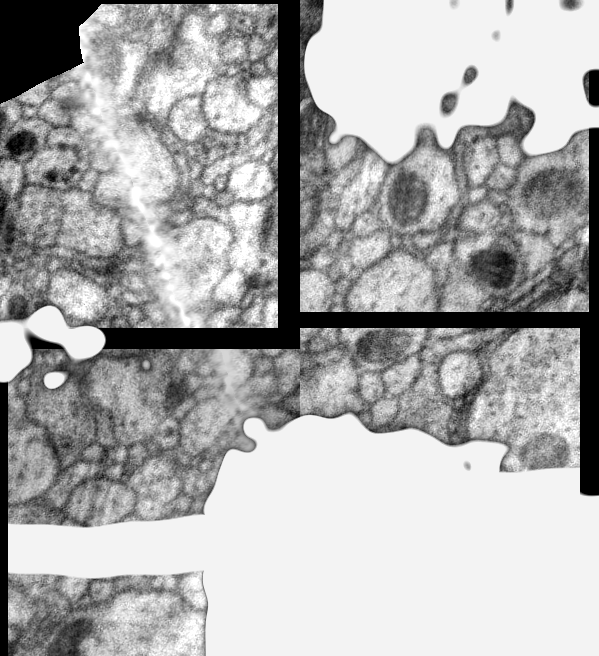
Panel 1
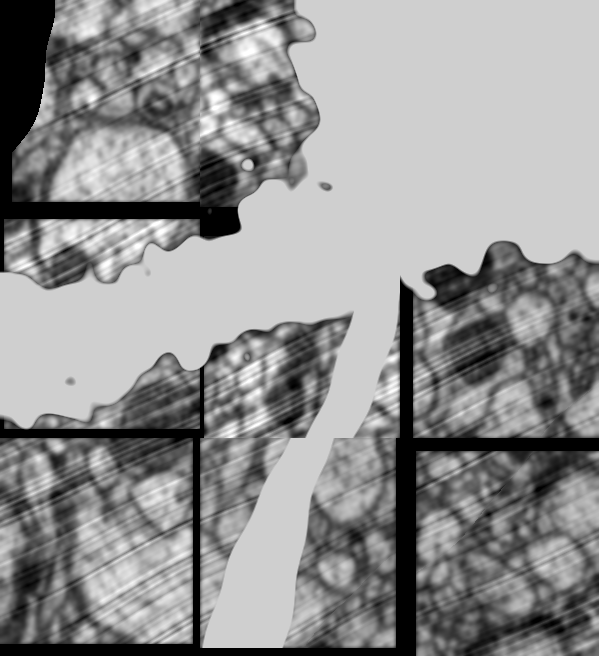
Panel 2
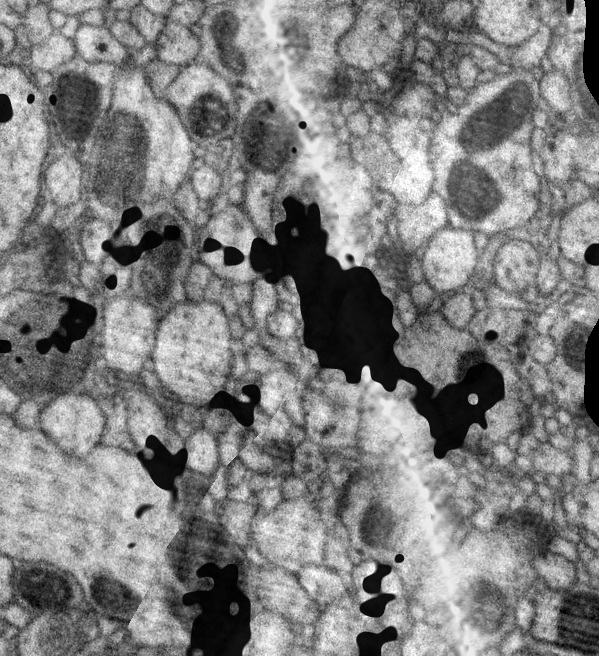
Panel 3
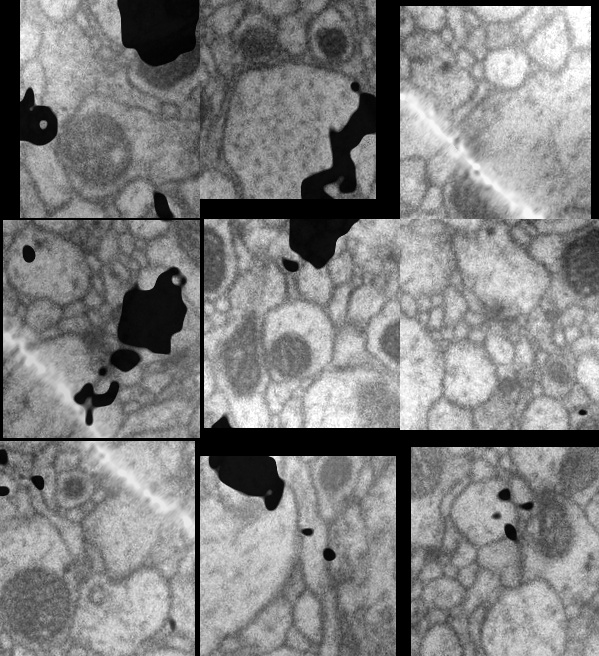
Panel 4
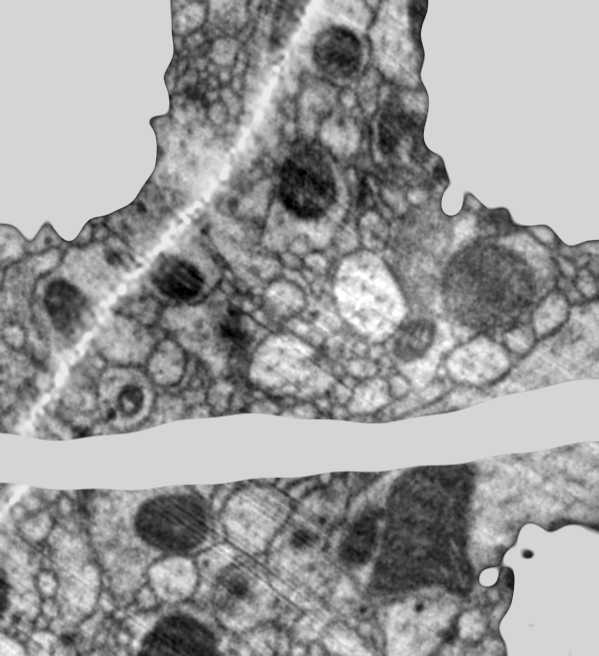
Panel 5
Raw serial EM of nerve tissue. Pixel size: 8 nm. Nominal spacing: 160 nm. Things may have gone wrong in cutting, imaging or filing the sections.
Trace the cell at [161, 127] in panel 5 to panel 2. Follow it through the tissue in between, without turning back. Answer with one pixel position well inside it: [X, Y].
[530, 319]

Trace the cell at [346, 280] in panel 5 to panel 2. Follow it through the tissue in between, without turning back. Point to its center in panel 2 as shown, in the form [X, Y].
[342, 471]

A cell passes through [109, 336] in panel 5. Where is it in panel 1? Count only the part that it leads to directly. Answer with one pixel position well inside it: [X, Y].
[87, 301]

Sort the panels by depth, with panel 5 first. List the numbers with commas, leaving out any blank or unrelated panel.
5, 3, 2, 4, 1

